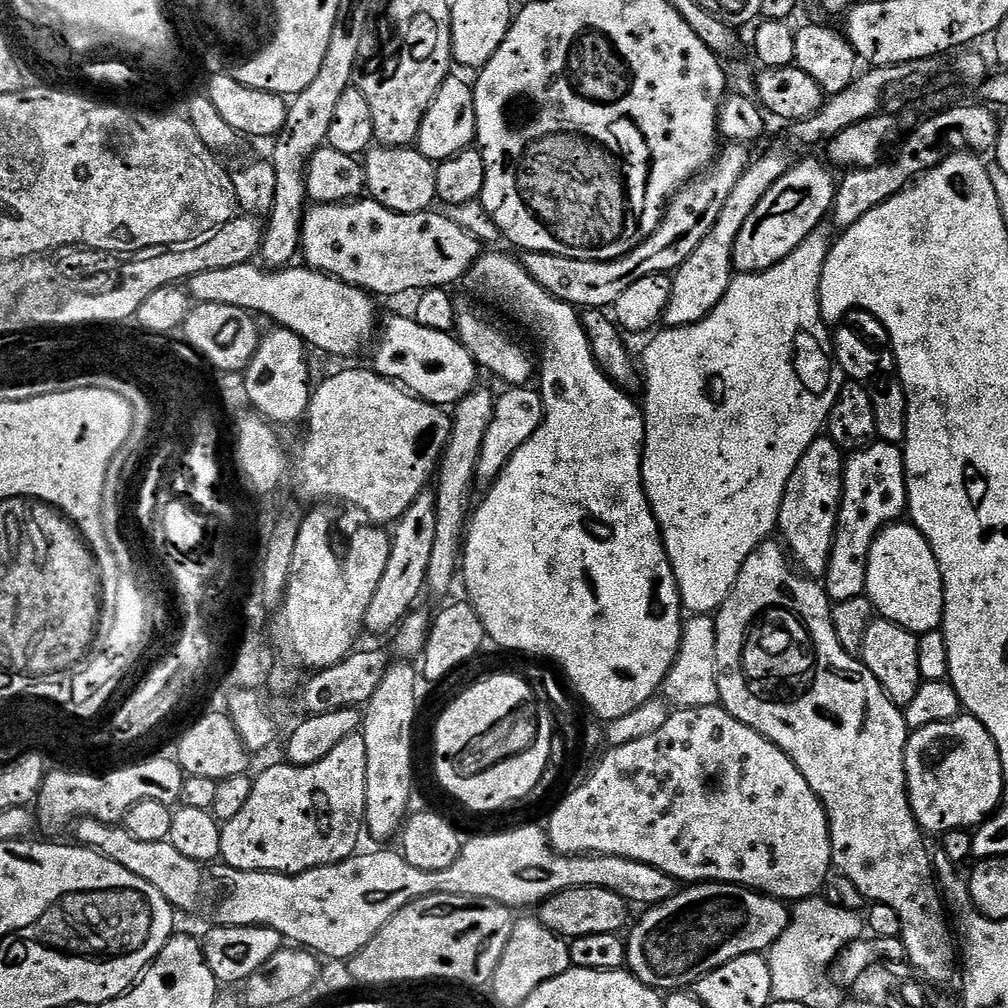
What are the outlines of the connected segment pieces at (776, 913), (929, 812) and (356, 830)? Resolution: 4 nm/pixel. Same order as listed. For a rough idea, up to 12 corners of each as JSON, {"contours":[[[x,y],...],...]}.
{"contours":[[[696,882],[627,933],[627,971],[684,990],[764,954],[790,908]],[[961,714],[915,729],[908,801],[925,833],[975,829],[1005,799],[1000,751]],[[366,742],[255,773],[223,821],[238,872],[309,872],[357,851]]]}

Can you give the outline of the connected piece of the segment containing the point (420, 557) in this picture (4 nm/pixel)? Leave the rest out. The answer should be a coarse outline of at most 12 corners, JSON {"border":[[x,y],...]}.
{"border":[[425,490],[391,529],[390,562],[364,619],[391,633],[426,588],[438,530]]}

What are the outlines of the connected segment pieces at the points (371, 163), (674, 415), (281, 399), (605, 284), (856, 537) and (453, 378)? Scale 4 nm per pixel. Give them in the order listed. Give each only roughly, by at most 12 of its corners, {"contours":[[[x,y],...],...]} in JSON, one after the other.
{"contours":[[[415,146],[363,157],[366,192],[395,212],[437,203],[437,165]],[[830,240],[638,356],[685,613],[777,531],[846,383]],[[288,329],[261,337],[243,395],[273,425],[305,419],[306,345]],[[735,142],[672,195],[658,230],[617,260],[524,252],[524,269],[580,310],[675,273],[748,168]],[[877,442],[844,462],[828,599],[866,592],[881,528],[905,515],[904,454]],[[394,317],[375,371],[431,404],[455,406],[478,365],[455,335]]]}

